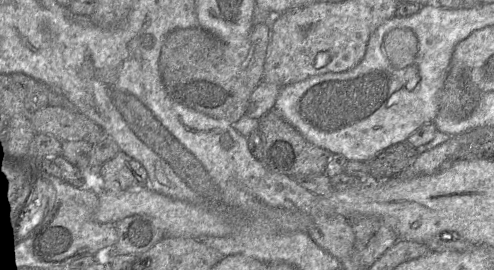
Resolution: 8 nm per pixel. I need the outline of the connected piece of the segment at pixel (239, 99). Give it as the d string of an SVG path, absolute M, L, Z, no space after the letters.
M258 21L241 45L231 45L201 27L175 29L162 44L159 69L169 96L176 102L230 124L245 116L252 91L261 83L269 42L268 21Z

